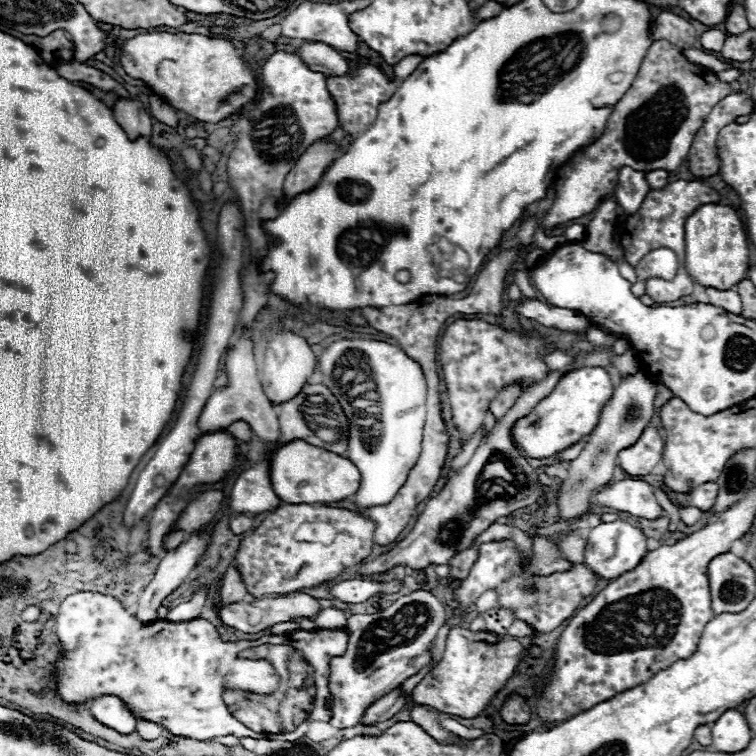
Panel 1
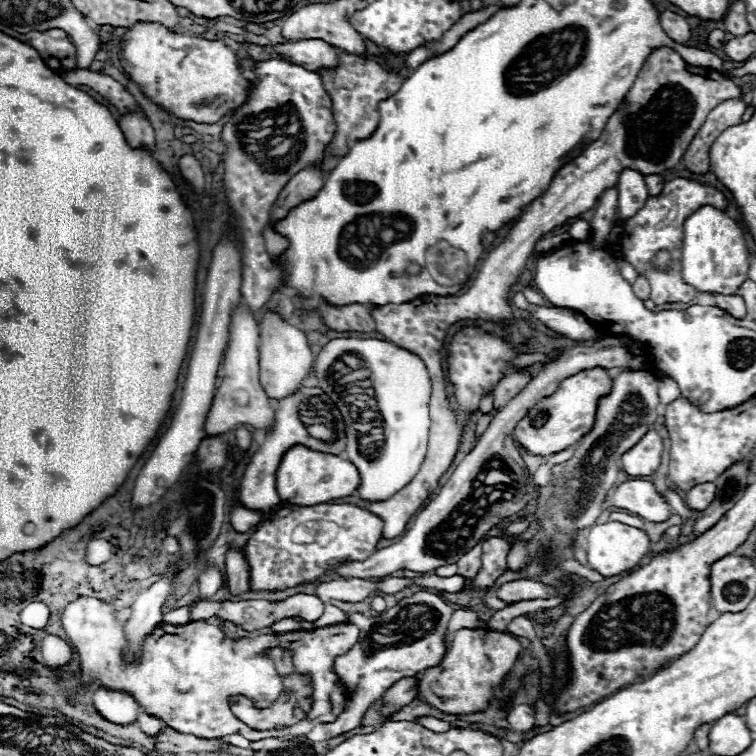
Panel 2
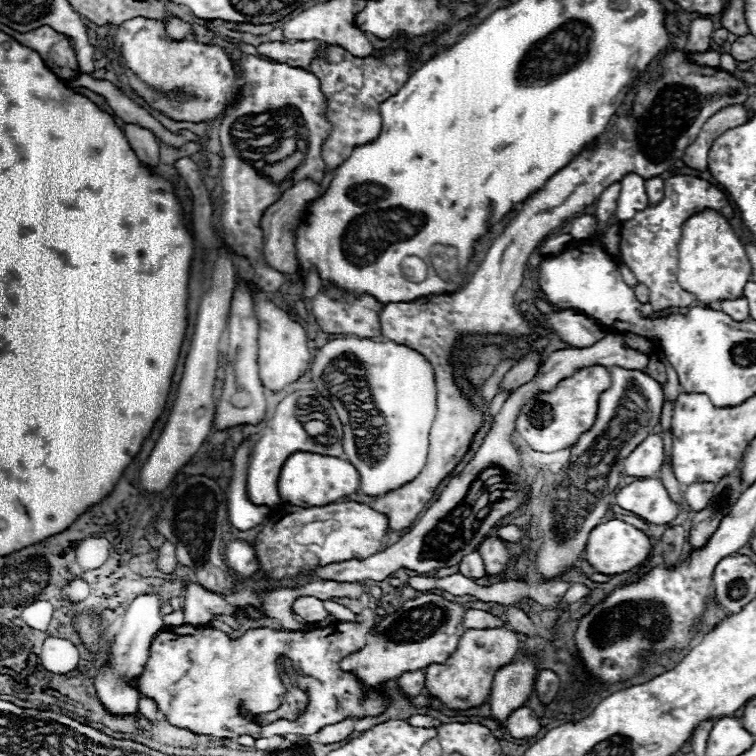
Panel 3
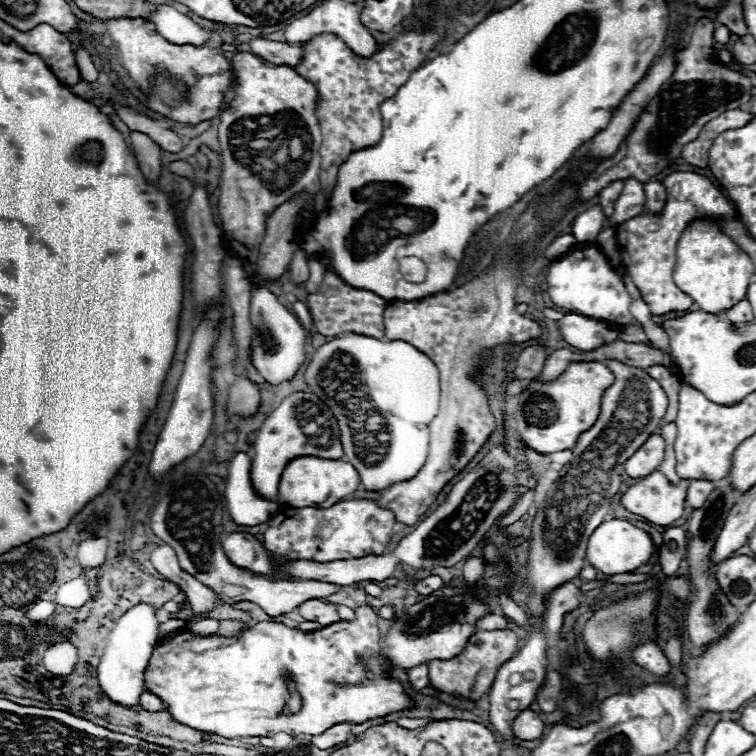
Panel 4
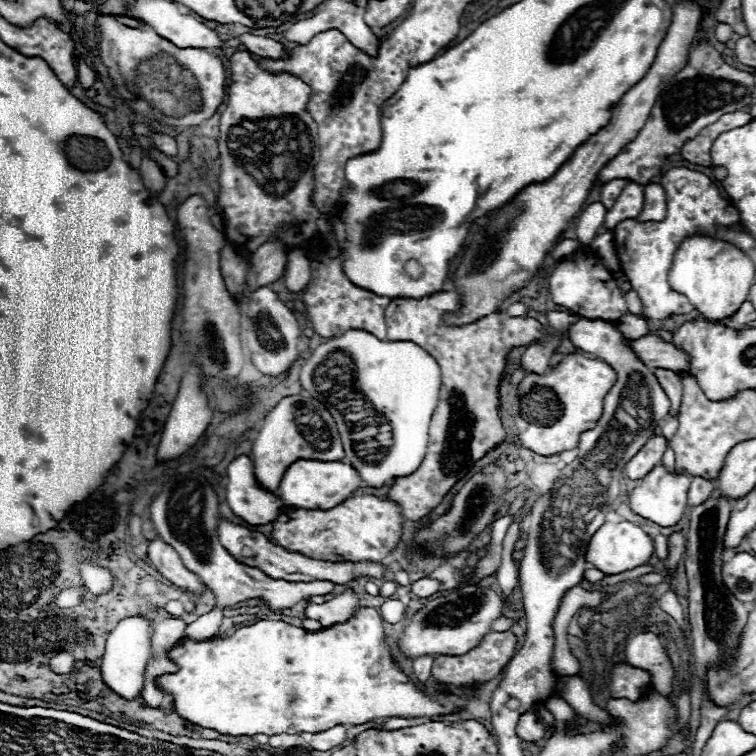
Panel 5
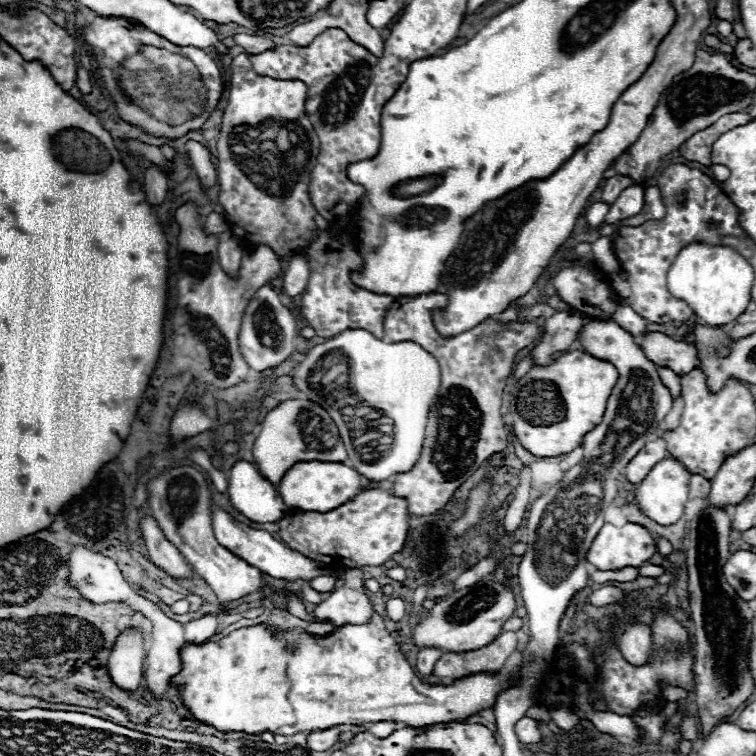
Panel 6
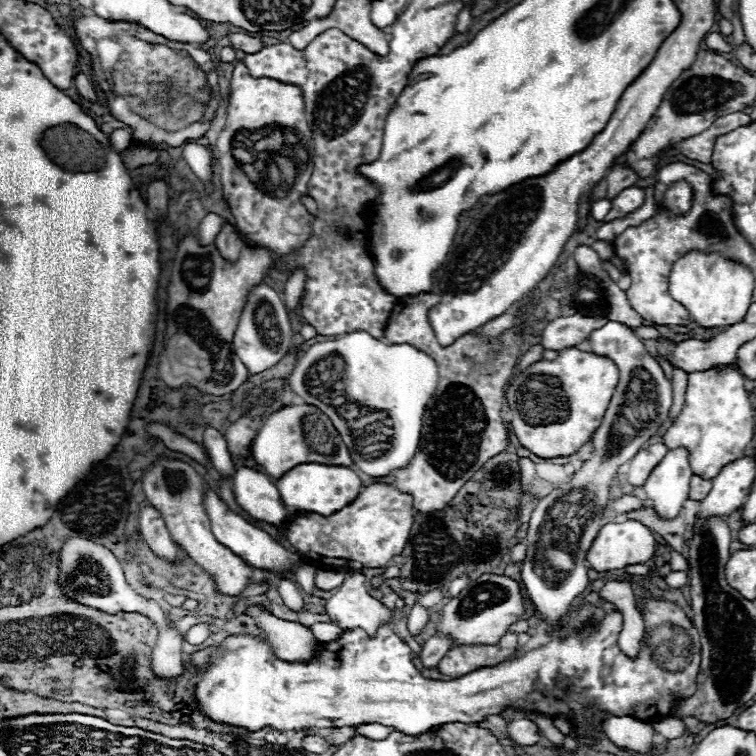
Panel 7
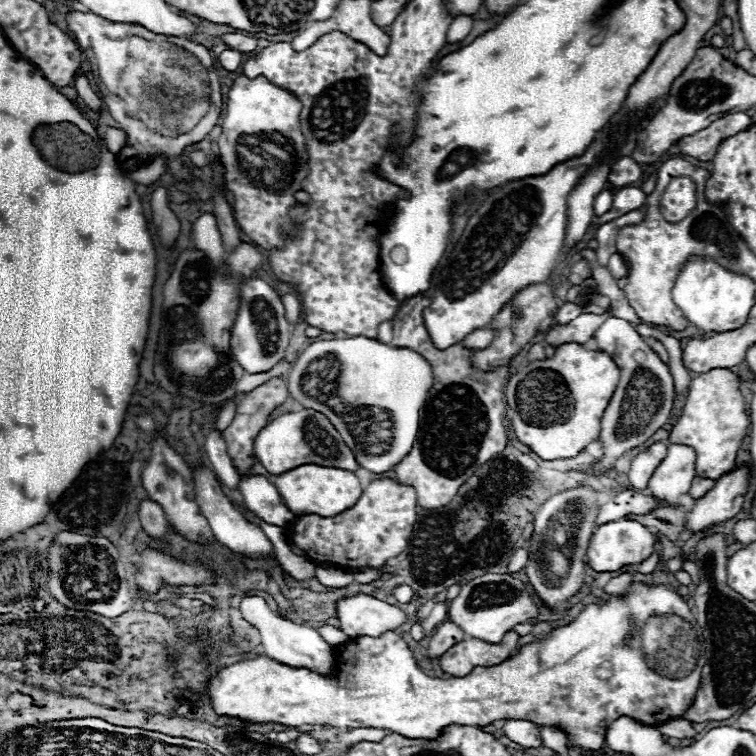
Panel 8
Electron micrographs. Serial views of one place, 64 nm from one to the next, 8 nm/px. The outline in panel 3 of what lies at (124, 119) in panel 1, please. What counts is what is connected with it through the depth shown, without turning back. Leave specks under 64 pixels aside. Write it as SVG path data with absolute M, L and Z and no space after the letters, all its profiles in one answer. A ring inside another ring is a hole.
M126 124L124 128L124 134L126 134L126 140L130 144L130 148L138 154L140 162L144 166L152 166L152 170L156 170L158 166L158 156L160 156L160 146L154 138L154 134L150 130L144 130L136 124Z

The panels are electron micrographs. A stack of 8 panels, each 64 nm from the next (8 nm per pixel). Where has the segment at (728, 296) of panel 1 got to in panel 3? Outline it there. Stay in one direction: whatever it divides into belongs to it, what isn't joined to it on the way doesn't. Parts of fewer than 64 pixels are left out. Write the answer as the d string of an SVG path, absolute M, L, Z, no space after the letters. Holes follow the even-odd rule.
M736 298L736 300L726 300L720 304L722 312L728 314L730 318L734 318L736 322L742 322L750 316L750 310L748 310L748 300L746 298Z

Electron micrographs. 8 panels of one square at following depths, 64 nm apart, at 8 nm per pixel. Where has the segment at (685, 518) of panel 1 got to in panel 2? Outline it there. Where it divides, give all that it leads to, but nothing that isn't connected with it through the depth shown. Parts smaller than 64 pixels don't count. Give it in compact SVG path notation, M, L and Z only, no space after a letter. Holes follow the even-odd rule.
M666 488L666 498L668 498L668 502L670 502L670 506L672 506L672 510L676 514L680 514L682 518L690 518L692 516L692 510L684 504L682 496L674 488Z

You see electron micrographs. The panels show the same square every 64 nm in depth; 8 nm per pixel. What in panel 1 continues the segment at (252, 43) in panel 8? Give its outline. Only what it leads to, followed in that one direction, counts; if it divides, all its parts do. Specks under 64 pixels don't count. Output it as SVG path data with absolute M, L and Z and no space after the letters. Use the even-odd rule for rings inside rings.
M302 42L296 52L302 58L302 62L310 66L310 70L318 70L326 76L340 76L348 72L348 64L340 56L340 52L336 52L324 42Z

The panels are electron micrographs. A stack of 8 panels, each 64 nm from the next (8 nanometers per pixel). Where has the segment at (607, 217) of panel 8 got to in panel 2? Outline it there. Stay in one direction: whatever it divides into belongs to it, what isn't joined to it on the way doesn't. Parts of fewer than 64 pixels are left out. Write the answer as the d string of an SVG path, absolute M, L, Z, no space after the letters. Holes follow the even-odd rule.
M624 170L616 184L618 188L618 218L632 218L648 200L644 176L636 170Z

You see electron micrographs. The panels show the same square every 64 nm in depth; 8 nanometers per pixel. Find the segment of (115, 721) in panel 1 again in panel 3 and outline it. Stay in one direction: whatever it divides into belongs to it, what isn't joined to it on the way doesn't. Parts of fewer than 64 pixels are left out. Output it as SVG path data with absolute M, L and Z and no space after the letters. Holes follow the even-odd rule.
M154 594L138 596L130 604L130 608L126 610L126 618L122 620L122 626L114 634L114 640L110 646L112 658L108 662L104 662L98 670L98 676L94 682L96 696L114 714L136 714L138 712L140 694L138 694L138 690L134 690L134 686L130 682L134 678L138 678L138 674L142 674L142 666L146 664L146 658L150 654L150 642L154 640L154 634L158 634L158 630L164 628L164 622L160 618L160 606L162 606L162 602Z

